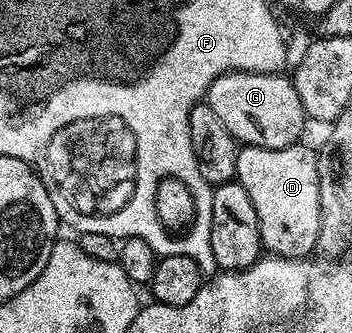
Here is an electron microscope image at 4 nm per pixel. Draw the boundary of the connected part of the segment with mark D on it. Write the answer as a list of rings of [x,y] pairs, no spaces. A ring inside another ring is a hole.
[[[306,143],[283,149],[255,145],[239,148],[236,180],[248,191],[260,223],[263,250],[276,257],[309,258],[317,250],[320,235],[320,179],[316,179],[317,152]]]

